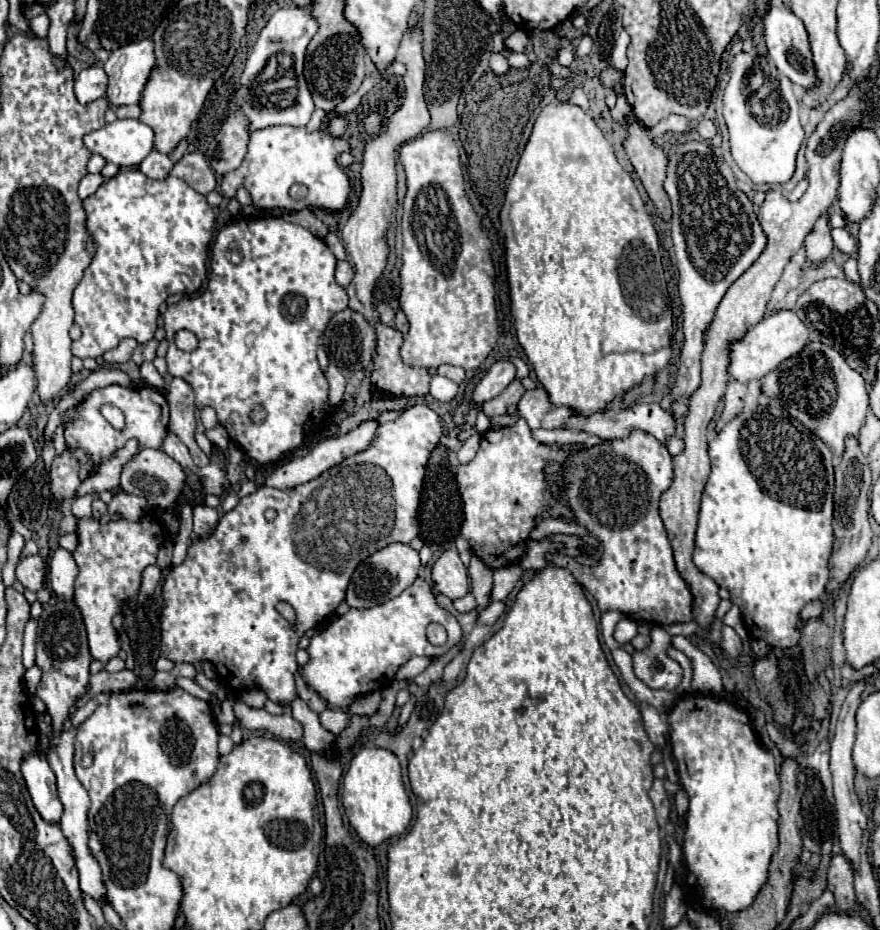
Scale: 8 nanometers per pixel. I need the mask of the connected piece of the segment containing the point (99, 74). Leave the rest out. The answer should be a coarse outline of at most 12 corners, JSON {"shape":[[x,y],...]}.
{"shape":[[96,66],[84,68],[74,82],[80,104],[106,96],[108,76]]}

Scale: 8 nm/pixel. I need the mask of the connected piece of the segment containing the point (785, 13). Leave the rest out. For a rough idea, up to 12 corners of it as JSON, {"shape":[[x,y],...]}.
{"shape":[[770,8],[770,60],[792,84],[818,84],[810,40],[788,8]]}

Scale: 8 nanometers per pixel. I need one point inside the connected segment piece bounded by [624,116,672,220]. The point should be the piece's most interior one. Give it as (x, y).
(649, 161)

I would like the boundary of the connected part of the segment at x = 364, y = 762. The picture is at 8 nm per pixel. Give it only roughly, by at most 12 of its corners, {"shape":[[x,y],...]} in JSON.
{"shape":[[362,746],[341,802],[370,848],[406,832],[398,758]]}

